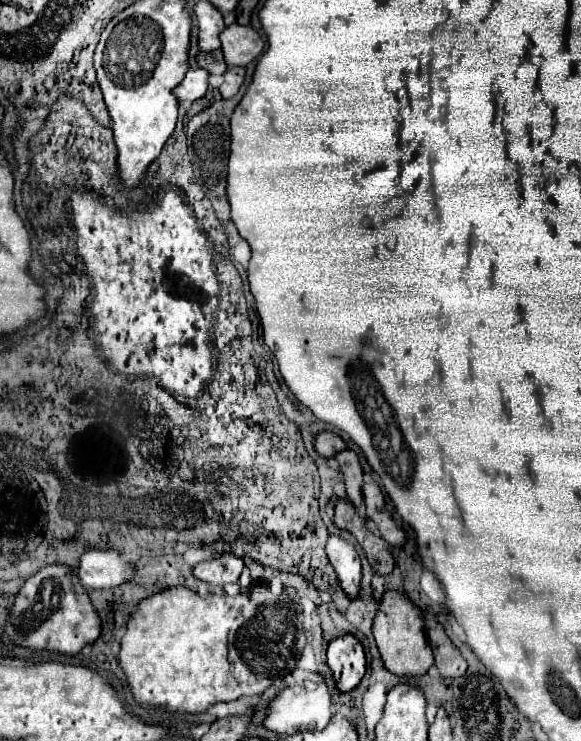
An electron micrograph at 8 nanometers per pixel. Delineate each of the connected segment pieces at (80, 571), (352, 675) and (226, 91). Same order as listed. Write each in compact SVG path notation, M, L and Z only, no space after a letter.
M92 550L80 556L74 574L86 590L114 588L132 578L132 564L116 550Z
M342 636L328 644L326 650L326 664L332 672L332 680L338 692L354 690L364 672L366 672L366 658L364 648L354 636Z
M228 68L224 74L224 84L218 88L222 98L232 98L244 82L244 68Z

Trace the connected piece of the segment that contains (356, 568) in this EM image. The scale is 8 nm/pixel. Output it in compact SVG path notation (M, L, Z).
M330 536L328 544L326 544L326 554L330 558L330 564L336 572L336 580L340 590L354 600L360 592L360 556L356 552L356 548L336 536Z

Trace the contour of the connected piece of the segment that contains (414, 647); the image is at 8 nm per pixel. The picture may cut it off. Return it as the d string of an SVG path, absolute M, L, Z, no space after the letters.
M398 592L384 594L380 608L378 608L378 614L374 618L372 634L378 644L384 668L388 672L392 672L394 676L402 676L402 678L424 676L428 672L428 668L434 664L434 660L432 660L432 650L426 642L426 634L422 632L422 628L424 628L422 612L412 602L408 602Z

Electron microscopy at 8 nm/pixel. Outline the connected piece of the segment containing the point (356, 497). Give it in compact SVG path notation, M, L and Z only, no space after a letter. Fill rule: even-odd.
M342 450L338 456L334 456L334 460L338 462L340 472L342 472L342 480L344 480L344 486L346 486L346 498L350 500L350 504L354 504L354 508L356 508L358 514L364 514L362 490L360 490L362 468L360 468L356 452Z

